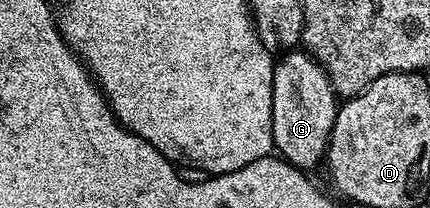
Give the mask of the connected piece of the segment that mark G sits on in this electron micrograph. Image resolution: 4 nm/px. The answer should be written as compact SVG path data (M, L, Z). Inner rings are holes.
M283 53L273 70L273 142L275 151L303 170L323 163L338 109L338 95L325 68L309 53Z

